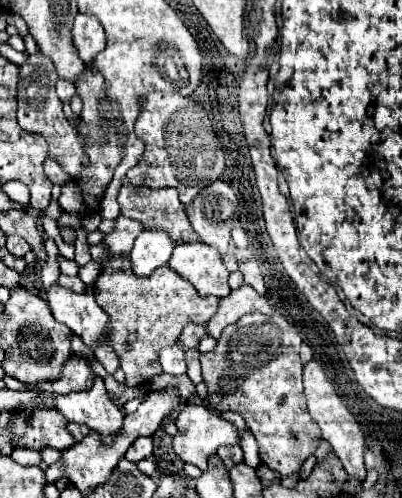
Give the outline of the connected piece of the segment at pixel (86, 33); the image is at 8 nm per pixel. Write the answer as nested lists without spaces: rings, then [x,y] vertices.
[[[77,14],[71,34],[73,44],[77,46],[79,58],[83,62],[89,62],[91,58],[95,58],[95,54],[99,54],[105,48],[105,30],[101,22],[89,14]]]

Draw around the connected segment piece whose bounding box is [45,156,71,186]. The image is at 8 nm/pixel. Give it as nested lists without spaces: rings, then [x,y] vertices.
[[[47,156],[45,158],[45,174],[47,174],[47,178],[53,184],[59,184],[59,186],[63,186],[63,184],[67,184],[71,180],[71,176],[65,174],[65,170],[57,164],[57,160],[53,156]]]

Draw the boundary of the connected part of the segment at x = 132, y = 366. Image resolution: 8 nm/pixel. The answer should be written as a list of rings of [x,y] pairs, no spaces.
[[[99,244],[89,246],[89,252],[95,262],[105,262],[105,266],[101,266],[101,278],[97,278],[93,288],[97,290],[97,304],[109,314],[109,346],[113,346],[119,356],[125,372],[125,386],[145,386],[153,376],[161,374],[159,350],[173,346],[183,326],[191,322],[207,324],[217,312],[219,298],[201,298],[197,290],[169,266],[161,266],[153,274],[139,278],[131,270],[129,254],[109,258],[105,246]]]

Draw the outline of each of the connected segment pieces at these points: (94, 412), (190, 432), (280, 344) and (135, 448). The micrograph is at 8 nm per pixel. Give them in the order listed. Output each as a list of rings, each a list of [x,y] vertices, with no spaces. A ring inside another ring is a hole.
[[[95,378],[91,390],[55,396],[55,404],[61,414],[69,414],[71,422],[87,424],[97,432],[105,446],[111,446],[117,430],[121,430],[123,412],[109,400],[101,378]]]
[[[187,406],[179,412],[179,416],[175,418],[175,426],[177,426],[177,434],[173,438],[173,450],[175,454],[183,460],[183,462],[189,462],[189,464],[195,464],[197,468],[201,470],[207,470],[207,458],[211,454],[217,452],[219,446],[233,446],[237,444],[237,428],[223,420],[221,416],[213,414],[209,408],[205,406]]]
[[[245,314],[227,326],[213,352],[201,354],[203,382],[209,390],[213,410],[231,410],[243,416],[259,446],[261,462],[281,476],[301,470],[303,462],[315,454],[321,430],[309,418],[299,362],[299,332],[283,318],[265,314]]]
[[[137,438],[137,440],[129,446],[125,458],[127,458],[129,462],[139,462],[139,460],[149,458],[151,454],[153,454],[153,438]]]

